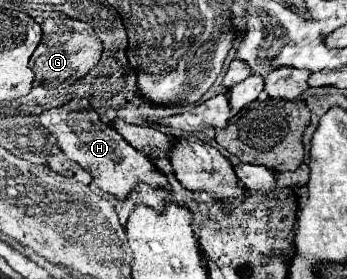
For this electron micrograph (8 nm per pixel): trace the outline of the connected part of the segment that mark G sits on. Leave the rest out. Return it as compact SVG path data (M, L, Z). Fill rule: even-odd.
M56 17L46 19L40 27L42 27L42 41L36 53L30 57L30 67L36 75L36 83L46 87L72 85L100 61L102 43L88 23L70 17Z

